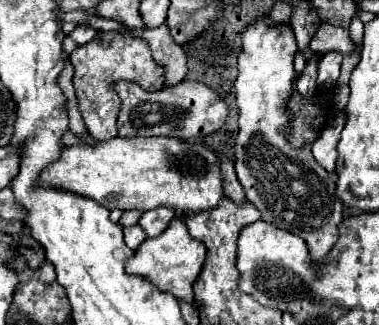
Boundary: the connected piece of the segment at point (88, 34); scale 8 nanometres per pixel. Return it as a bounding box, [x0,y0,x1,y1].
[70,26,98,44]

